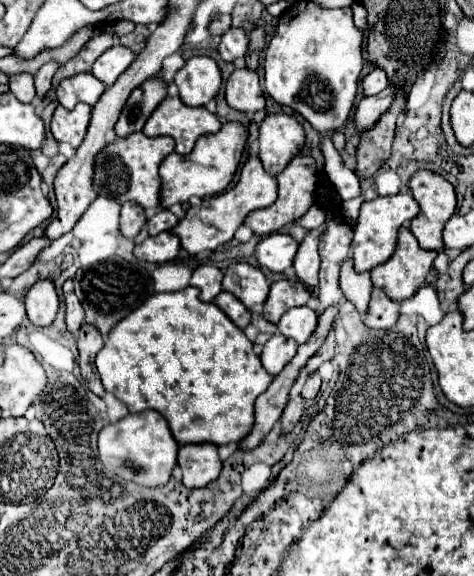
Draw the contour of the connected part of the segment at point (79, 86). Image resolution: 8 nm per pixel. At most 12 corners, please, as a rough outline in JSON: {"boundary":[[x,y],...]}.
{"boundary":[[93,74],[61,80],[55,98],[67,110],[95,106],[105,86]]}

